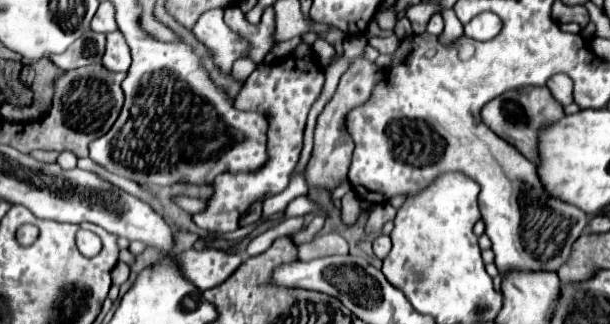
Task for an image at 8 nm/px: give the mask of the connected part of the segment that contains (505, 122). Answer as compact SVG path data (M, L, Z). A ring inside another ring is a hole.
M533 85L505 91L503 95L495 97L493 101L489 101L481 109L483 123L489 125L489 129L495 135L499 135L507 143L511 143L519 153L523 153L531 161L537 159L537 133L539 133L539 129L547 123L561 119L563 115L565 115L563 107L553 99L549 89L547 87L533 87Z

